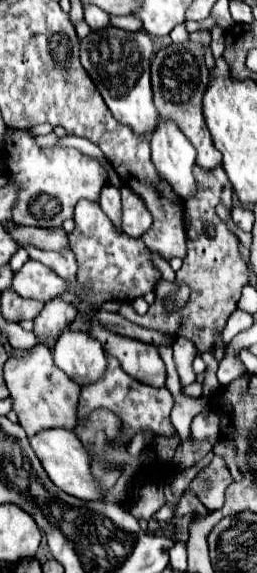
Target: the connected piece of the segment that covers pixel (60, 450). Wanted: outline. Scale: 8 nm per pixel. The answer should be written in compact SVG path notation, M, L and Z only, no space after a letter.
M47 429L45 433L37 433L31 439L31 447L37 453L43 469L47 471L49 479L67 495L73 495L77 499L85 501L97 501L101 497L99 483L91 473L91 457L87 449L83 447L81 439L75 433L69 433L65 429Z

